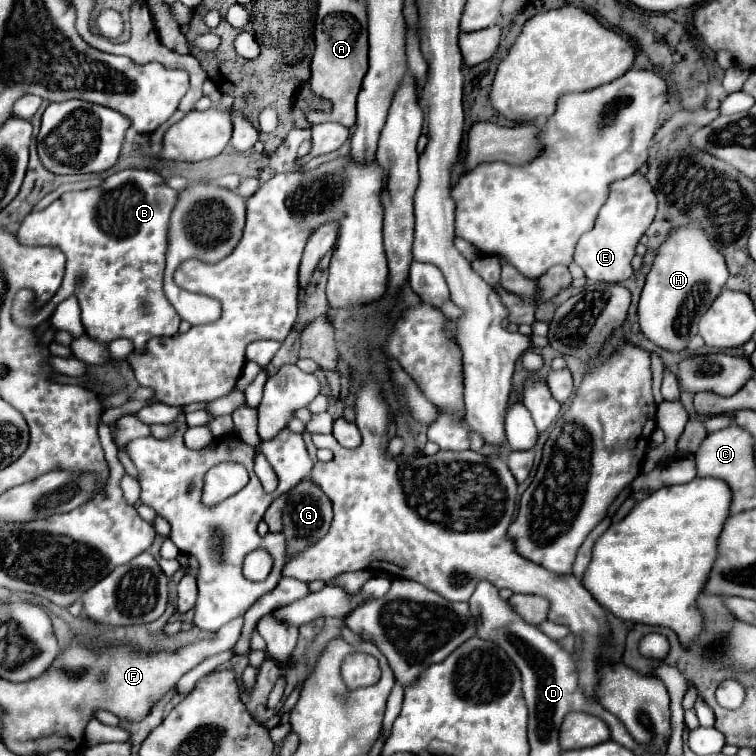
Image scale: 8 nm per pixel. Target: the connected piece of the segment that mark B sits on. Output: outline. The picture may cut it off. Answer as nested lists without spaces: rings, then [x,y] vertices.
[[[124,169],[124,171],[110,175],[100,187],[64,193],[60,199],[50,203],[46,209],[34,211],[24,219],[22,227],[18,229],[20,243],[60,247],[68,261],[66,261],[66,275],[64,275],[60,289],[40,309],[30,310],[34,299],[31,290],[23,289],[18,292],[11,310],[16,325],[24,325],[30,329],[38,327],[42,321],[46,321],[54,313],[58,303],[62,303],[74,293],[82,309],[82,325],[86,333],[96,339],[102,339],[104,343],[126,337],[134,343],[134,349],[142,351],[152,337],[178,333],[180,317],[170,305],[170,301],[166,299],[164,289],[162,289],[164,255],[168,247],[168,219],[172,213],[172,203],[176,203],[176,191],[170,187],[130,187],[130,181],[126,181],[126,177],[130,181],[164,181],[164,177],[160,177],[154,171]]]

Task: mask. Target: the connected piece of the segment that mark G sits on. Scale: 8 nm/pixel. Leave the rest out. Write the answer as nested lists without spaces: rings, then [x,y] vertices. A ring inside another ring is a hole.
[[[308,479],[298,483],[284,509],[284,537],[288,539],[288,557],[316,543],[328,533],[332,521],[330,499]]]

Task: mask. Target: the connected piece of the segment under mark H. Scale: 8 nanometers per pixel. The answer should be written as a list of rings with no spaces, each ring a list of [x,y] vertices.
[[[682,227],[662,245],[646,277],[638,303],[640,329],[656,347],[670,353],[684,351],[688,341],[698,333],[698,321],[712,305],[712,299],[724,289],[728,267],[724,257],[712,247],[700,227]]]

